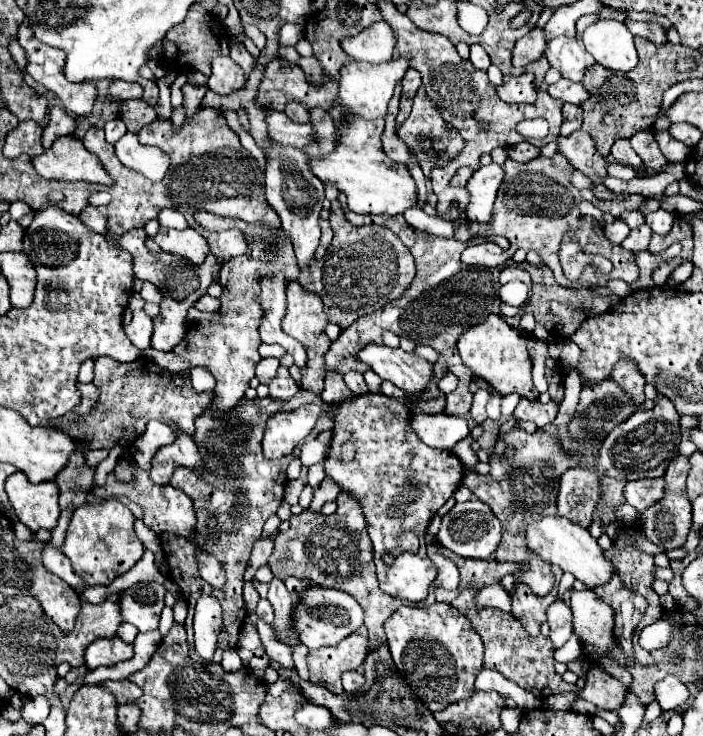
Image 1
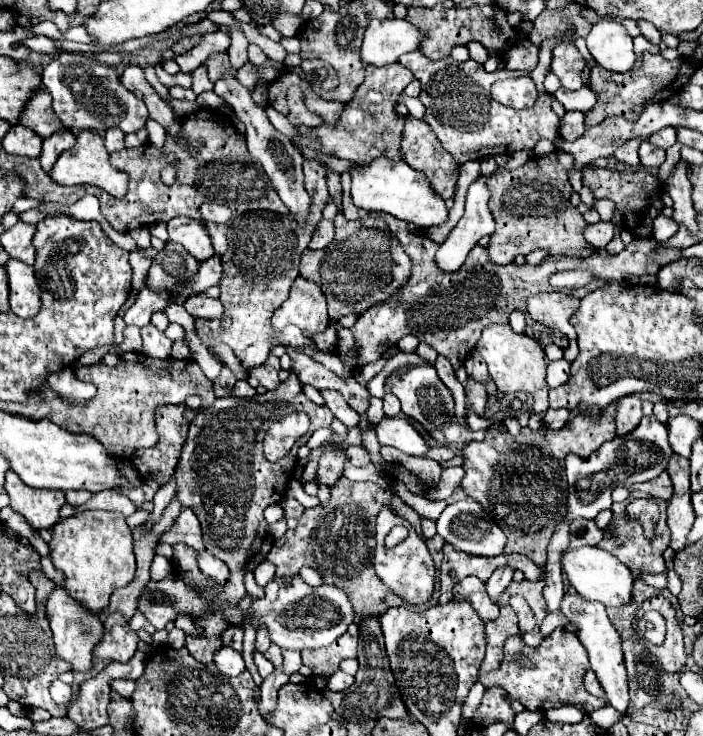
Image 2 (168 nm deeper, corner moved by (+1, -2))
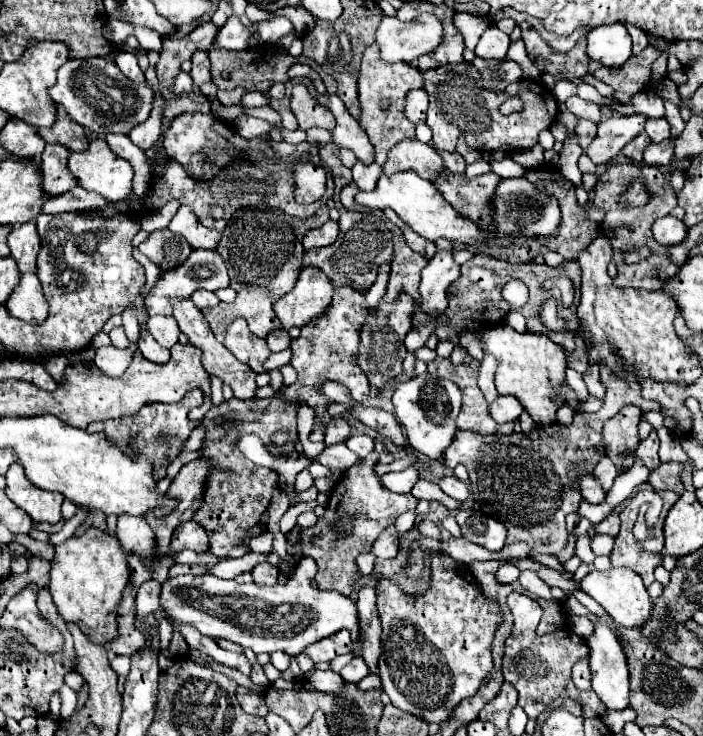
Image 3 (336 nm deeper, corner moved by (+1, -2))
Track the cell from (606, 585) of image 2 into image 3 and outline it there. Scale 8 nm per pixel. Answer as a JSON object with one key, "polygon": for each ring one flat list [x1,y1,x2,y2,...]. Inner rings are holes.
{"polygon":[[608,568,606,572,590,572,586,578,580,580,582,590,592,596,610,616,616,624,624,628,638,628,652,616,652,600,644,588,644,582,638,574,626,568]]}

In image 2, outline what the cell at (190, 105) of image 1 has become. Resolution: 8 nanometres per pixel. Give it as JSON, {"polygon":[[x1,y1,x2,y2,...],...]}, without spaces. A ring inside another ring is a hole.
{"polygon":[[204,66,196,68,196,70,192,72,192,78,194,78,194,82,192,82,192,90,194,90,194,94,202,94,202,92,212,90,212,82,208,80,208,74,206,74]]}

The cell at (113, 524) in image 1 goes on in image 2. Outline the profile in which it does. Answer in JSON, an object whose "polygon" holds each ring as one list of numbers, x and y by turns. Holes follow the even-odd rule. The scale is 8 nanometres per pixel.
{"polygon":[[84,510,62,518,52,528,50,558,54,566,66,574,64,588,94,614,106,608,110,594,126,586,136,572,134,538,122,512]]}

